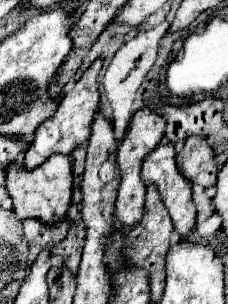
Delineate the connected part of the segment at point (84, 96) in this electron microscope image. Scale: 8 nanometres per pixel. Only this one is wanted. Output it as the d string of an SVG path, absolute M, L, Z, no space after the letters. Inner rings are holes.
M95 60L87 70L85 74L81 76L81 80L75 84L75 88L71 92L67 92L63 96L63 100L59 102L55 114L51 118L47 118L37 130L35 130L35 138L31 142L31 148L27 150L25 154L25 160L23 160L23 168L25 170L33 170L37 166L41 166L49 156L53 154L71 154L75 150L75 146L83 144L89 140L89 134L91 134L91 122L97 114L97 104L99 104L99 92L97 92L97 74L101 70L101 64L103 60Z

